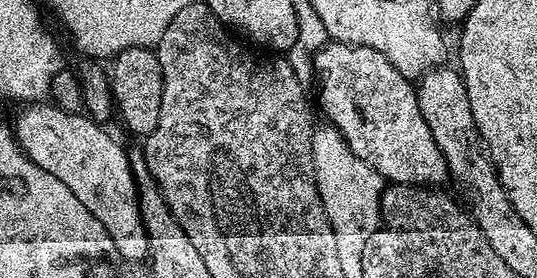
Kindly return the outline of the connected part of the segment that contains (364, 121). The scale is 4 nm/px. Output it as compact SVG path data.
M328 42L313 57L313 76L319 79L319 108L327 115L326 123L336 128L349 150L377 170L384 181L439 186L448 179L445 158L419 109L416 85L400 74L383 52Z

